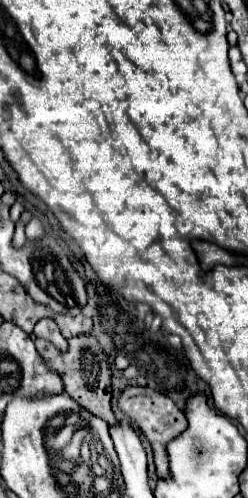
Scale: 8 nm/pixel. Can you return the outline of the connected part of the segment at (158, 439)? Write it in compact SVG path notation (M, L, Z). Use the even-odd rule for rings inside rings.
M128 387L124 389L124 393L118 399L118 407L122 409L122 413L126 413L130 417L132 423L138 425L138 431L142 431L148 441L152 443L154 449L154 461L156 461L156 473L158 477L166 477L168 475L168 459L164 453L164 445L174 439L176 435L180 435L188 425L186 425L186 417L184 413L174 405L174 401L154 389L148 387Z

